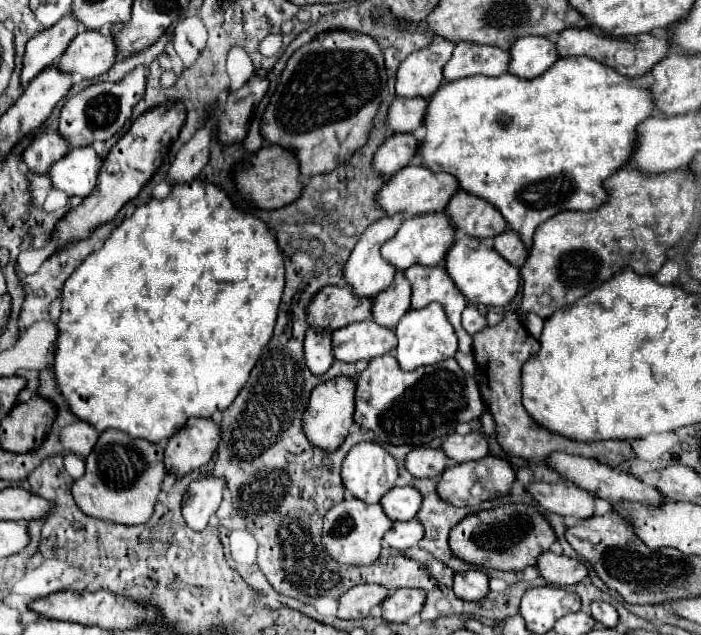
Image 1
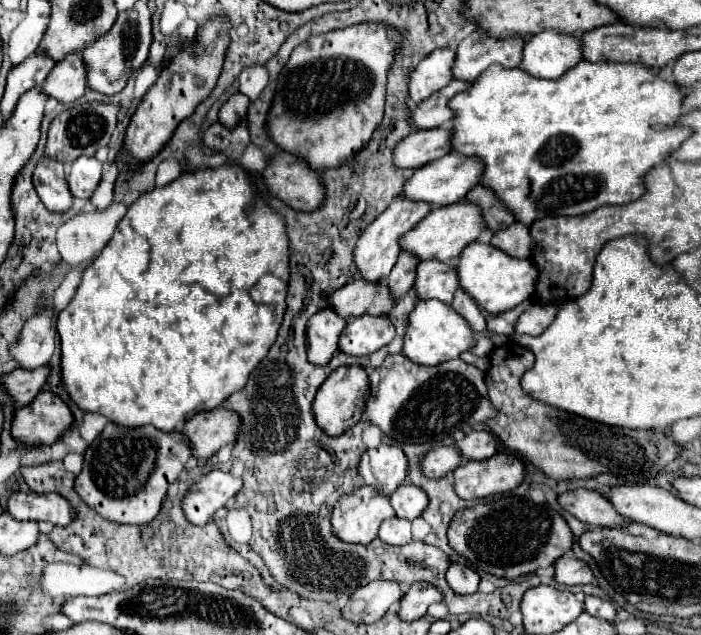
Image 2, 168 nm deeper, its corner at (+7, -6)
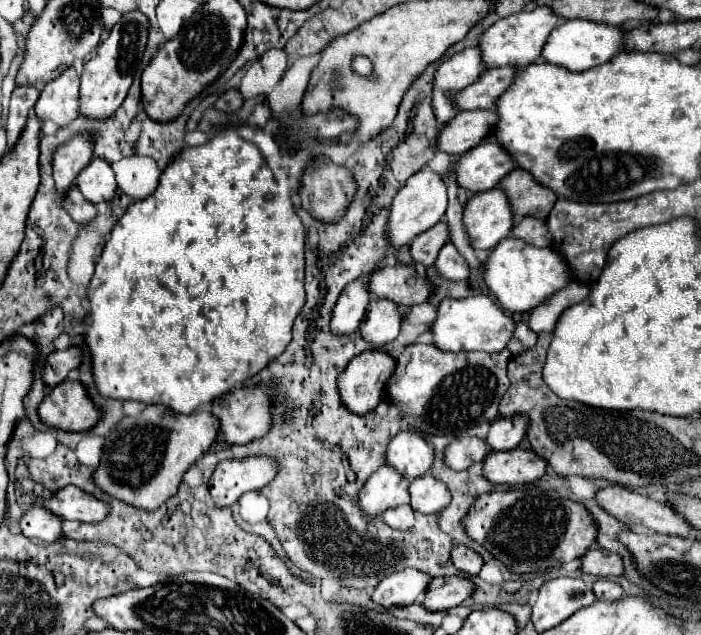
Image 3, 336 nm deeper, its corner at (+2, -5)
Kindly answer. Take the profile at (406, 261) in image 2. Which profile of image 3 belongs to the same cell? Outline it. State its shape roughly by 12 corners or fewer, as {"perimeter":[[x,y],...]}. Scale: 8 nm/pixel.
{"perimeter":[[447,223],[419,233],[411,243],[415,263],[433,265],[449,241]]}

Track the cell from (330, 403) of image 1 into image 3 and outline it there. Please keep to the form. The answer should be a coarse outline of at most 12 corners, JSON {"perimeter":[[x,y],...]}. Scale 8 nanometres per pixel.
{"perimeter":[[363,351],[339,375],[347,409],[365,415],[383,395],[395,357]]}

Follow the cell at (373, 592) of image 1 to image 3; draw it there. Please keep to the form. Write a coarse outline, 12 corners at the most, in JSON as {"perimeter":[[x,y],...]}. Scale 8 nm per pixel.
{"perimeter":[[397,571],[375,587],[383,607],[411,605],[431,577]]}

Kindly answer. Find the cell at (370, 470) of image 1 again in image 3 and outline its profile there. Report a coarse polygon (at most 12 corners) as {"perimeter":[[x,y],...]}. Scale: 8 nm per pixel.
{"perimeter":[[415,431],[387,447],[387,465],[409,481],[431,469],[433,447]]}

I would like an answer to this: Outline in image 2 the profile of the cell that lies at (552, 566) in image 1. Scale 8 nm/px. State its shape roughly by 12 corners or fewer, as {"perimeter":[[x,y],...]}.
{"perimeter":[[566,554],[554,564],[554,578],[564,586],[590,584],[592,572]]}

